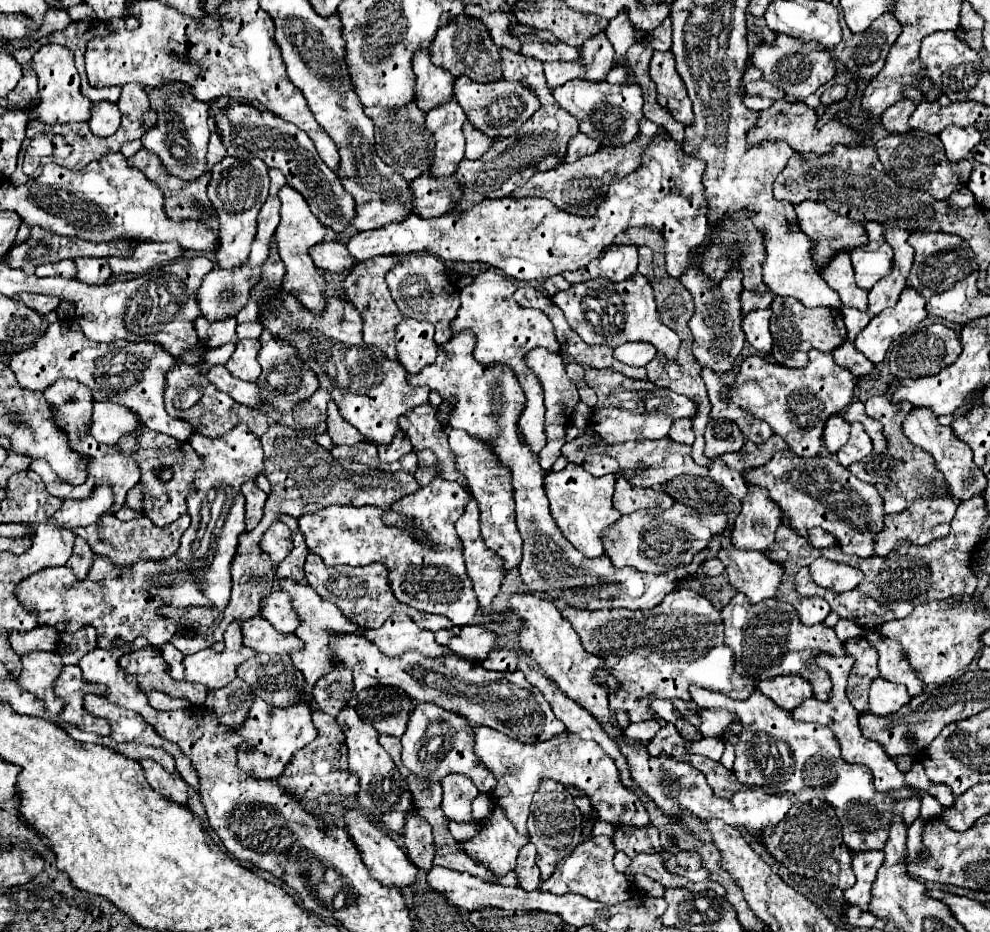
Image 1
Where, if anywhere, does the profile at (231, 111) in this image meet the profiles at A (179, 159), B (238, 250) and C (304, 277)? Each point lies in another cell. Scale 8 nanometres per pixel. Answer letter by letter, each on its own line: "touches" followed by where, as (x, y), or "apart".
A: touches (209, 113)
B: touches (250, 159)
C: touches (307, 203)

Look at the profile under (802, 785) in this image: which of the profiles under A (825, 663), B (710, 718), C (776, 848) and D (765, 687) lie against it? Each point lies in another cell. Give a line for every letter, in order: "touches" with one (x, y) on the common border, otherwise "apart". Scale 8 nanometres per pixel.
A: touches (831, 731)
B: touches (726, 710)
C: touches (836, 816)
D: touches (771, 700)

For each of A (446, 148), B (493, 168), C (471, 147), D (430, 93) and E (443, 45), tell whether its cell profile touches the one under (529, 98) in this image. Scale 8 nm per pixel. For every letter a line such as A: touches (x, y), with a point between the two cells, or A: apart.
A: touches (462, 108)
B: touches (533, 114)
C: touches (480, 131)
D: touches (453, 88)
E: touches (477, 80)

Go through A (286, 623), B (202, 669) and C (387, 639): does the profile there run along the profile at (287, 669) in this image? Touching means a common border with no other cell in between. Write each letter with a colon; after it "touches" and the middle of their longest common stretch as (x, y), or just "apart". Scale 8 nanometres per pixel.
A: apart
B: touches (243, 662)
C: apart

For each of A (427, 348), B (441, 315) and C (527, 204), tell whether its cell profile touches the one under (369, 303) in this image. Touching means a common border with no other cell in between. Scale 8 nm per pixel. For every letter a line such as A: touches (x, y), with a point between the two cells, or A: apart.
A: touches (395, 340)
B: touches (390, 289)
C: touches (380, 255)

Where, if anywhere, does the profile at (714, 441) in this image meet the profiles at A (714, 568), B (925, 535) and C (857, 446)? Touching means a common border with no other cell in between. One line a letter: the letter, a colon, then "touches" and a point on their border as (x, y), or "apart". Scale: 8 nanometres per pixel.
A: apart
B: apart
C: apart

